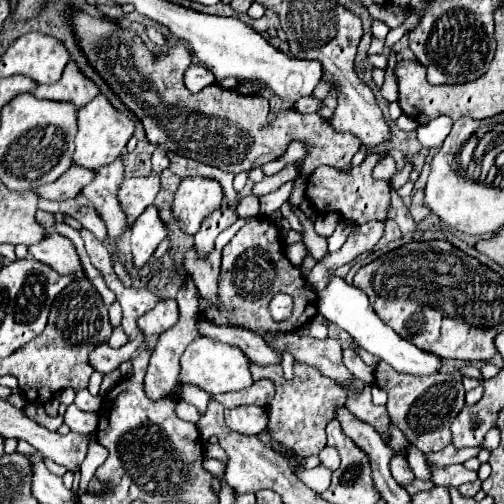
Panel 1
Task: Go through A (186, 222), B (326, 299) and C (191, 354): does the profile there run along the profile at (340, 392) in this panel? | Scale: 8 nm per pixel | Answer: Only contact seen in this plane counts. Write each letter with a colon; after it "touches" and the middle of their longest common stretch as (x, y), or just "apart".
A: apart
B: apart
C: touches (250, 372)

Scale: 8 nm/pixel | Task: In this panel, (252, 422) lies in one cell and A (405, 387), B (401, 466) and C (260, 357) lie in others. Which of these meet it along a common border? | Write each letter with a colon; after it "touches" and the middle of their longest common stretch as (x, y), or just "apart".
A: apart
B: apart
C: apart

